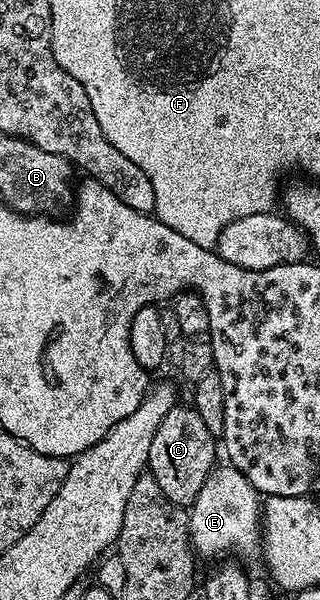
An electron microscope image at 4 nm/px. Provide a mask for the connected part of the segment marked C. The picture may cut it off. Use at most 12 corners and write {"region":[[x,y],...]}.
{"region":[[178,404],[159,420],[148,473],[175,505],[193,505],[219,442]]}

